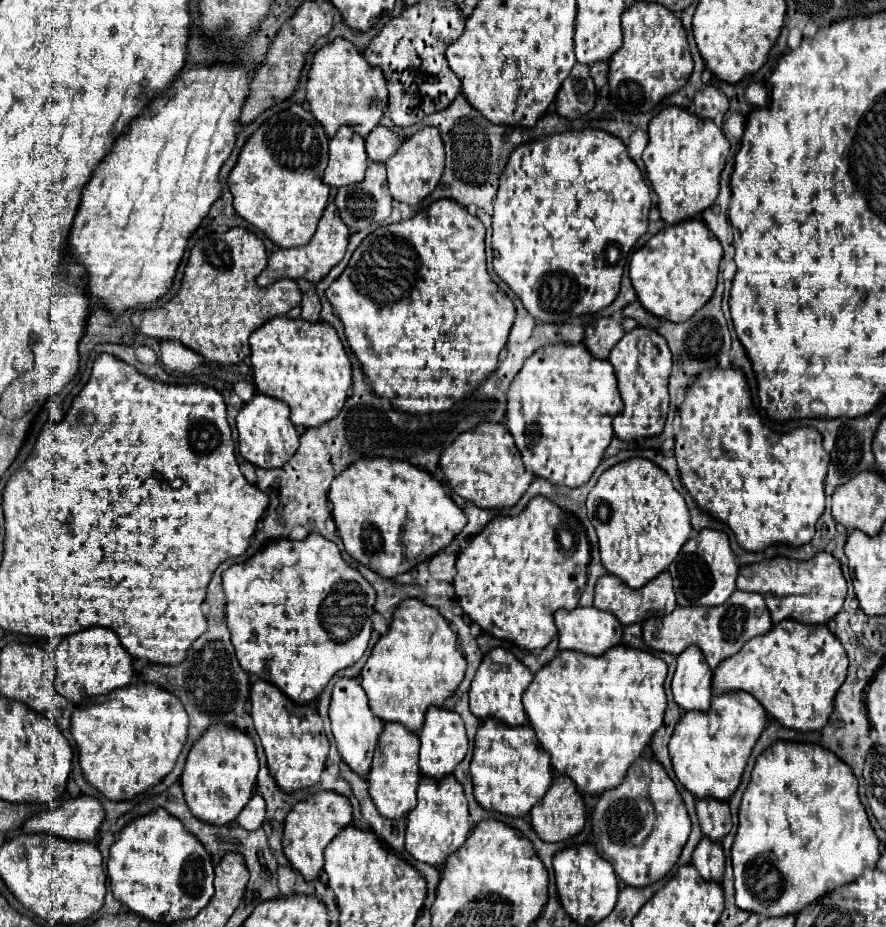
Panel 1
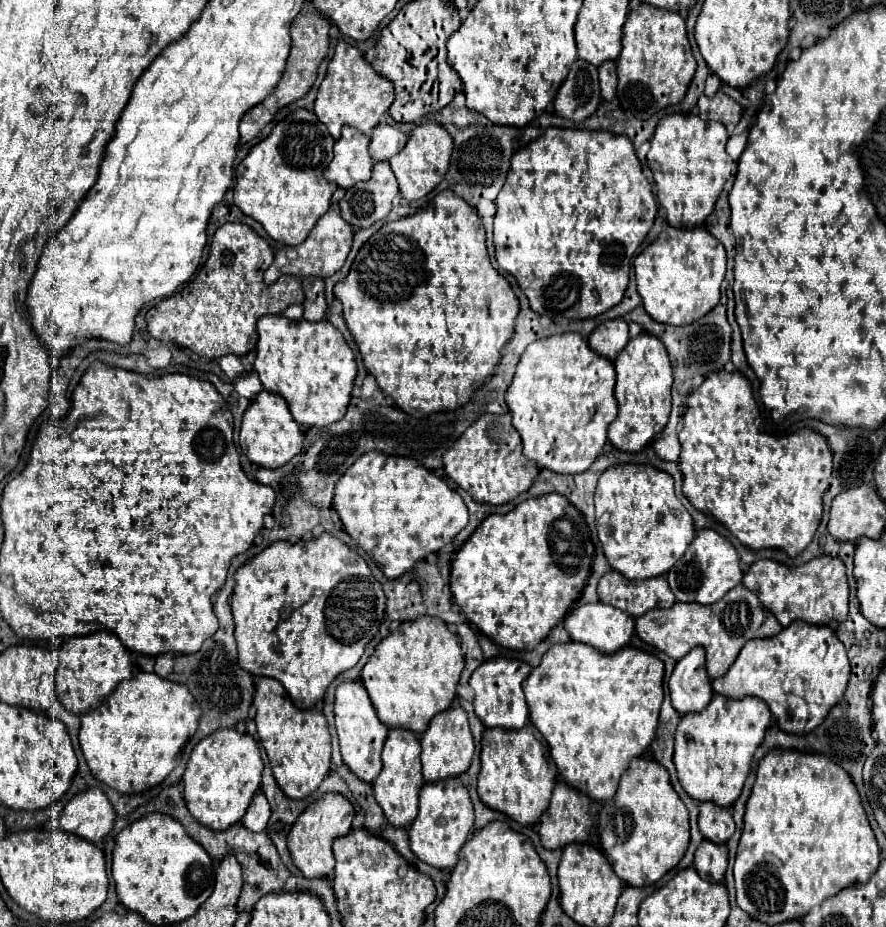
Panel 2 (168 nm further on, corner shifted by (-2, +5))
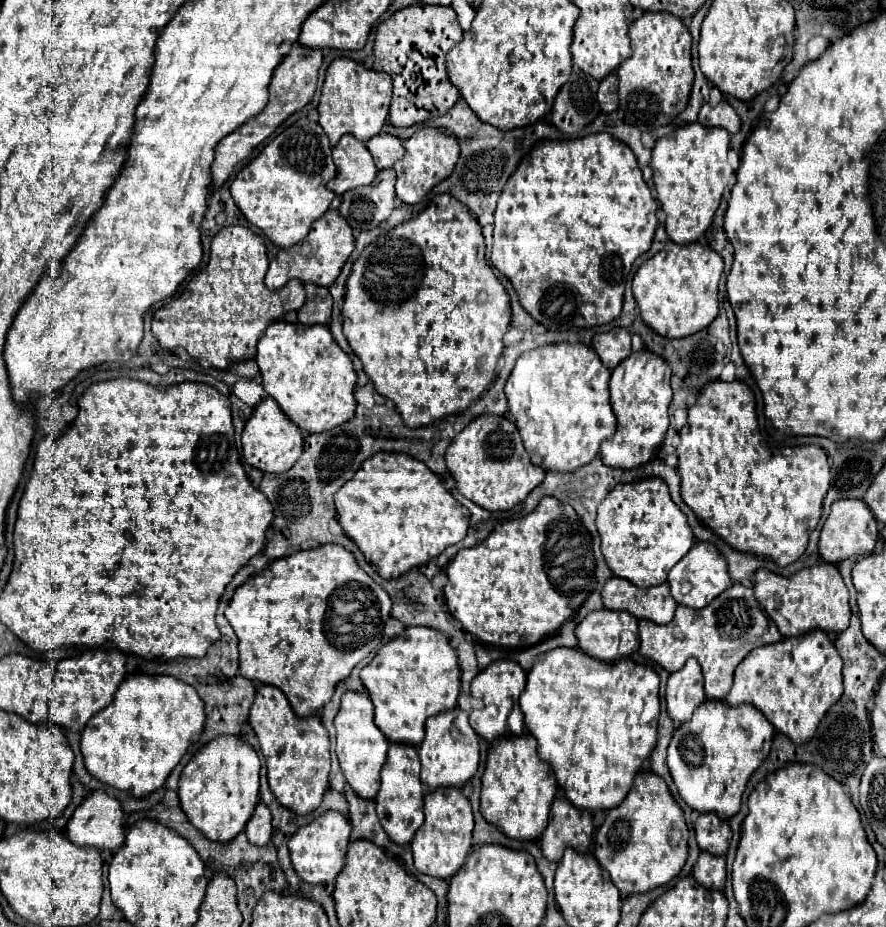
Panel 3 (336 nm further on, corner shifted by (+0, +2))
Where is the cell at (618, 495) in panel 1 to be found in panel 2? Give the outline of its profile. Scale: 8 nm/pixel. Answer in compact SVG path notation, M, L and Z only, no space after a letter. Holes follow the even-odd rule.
M625 465L605 471L595 491L597 531L609 565L627 579L665 575L695 537L693 519L675 497L673 477L645 465Z

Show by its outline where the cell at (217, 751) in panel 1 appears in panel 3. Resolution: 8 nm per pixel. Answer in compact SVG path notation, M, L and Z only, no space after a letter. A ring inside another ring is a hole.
M219 736L199 748L179 778L179 800L189 822L213 842L233 840L251 818L259 802L261 760L251 744L239 736Z

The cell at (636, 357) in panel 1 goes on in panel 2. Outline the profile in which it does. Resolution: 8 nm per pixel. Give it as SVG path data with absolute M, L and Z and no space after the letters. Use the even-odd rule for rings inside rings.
M641 333L627 343L627 347L615 359L617 371L617 385L615 385L615 399L619 405L619 415L611 423L607 431L607 441L627 453L637 453L645 449L657 433L663 431L671 411L671 363L665 355L665 347L661 347L659 339L653 335Z

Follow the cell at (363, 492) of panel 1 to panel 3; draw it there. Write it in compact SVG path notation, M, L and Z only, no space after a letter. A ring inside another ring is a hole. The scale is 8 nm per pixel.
M379 452L367 458L363 466L335 492L335 508L337 522L345 530L345 534L359 546L365 554L367 562L373 564L381 578L393 580L405 574L411 568L427 564L435 556L439 556L447 546L461 542L467 536L469 528L469 510L461 506L451 492L443 486L441 478L433 474L423 462L395 452Z

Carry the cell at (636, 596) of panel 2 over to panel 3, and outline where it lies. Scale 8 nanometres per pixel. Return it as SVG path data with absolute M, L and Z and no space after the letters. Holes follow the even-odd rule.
M613 576L601 590L607 610L625 610L635 618L647 618L657 624L671 622L677 602L673 600L667 582L653 588L639 588L629 580Z

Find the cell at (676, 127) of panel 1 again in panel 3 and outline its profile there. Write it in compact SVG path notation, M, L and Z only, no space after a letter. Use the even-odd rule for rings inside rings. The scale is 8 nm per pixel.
M699 122L685 124L655 142L651 158L653 184L657 200L667 214L665 228L673 242L695 242L713 222L713 214L721 202L723 190L733 176L733 168L727 162L727 150L727 130L707 130L707 126L699 126Z

